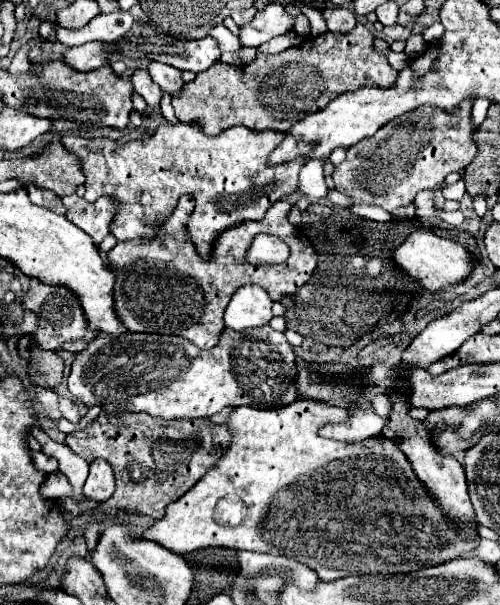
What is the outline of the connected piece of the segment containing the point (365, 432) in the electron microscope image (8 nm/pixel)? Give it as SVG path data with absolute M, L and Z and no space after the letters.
M350 407L348 413L352 415L350 421L346 423L336 423L336 425L326 425L322 429L322 437L330 437L336 441L346 441L346 443L358 443L370 437L376 437L382 433L386 427L386 419L378 417L372 409L362 409L362 407Z

